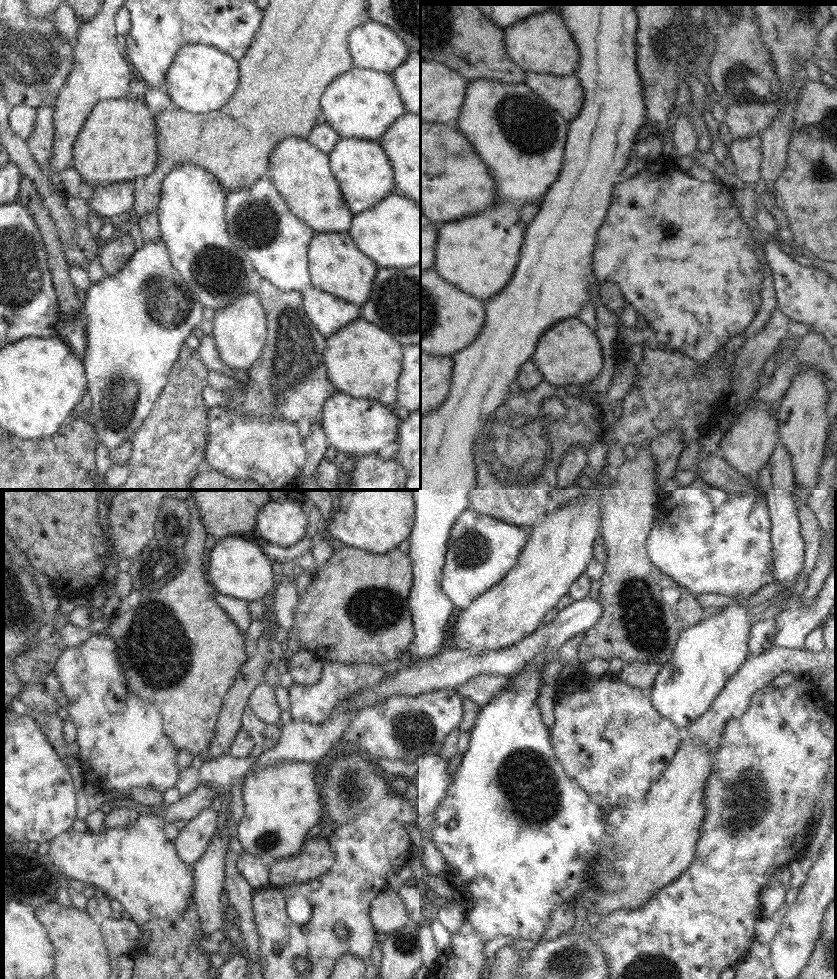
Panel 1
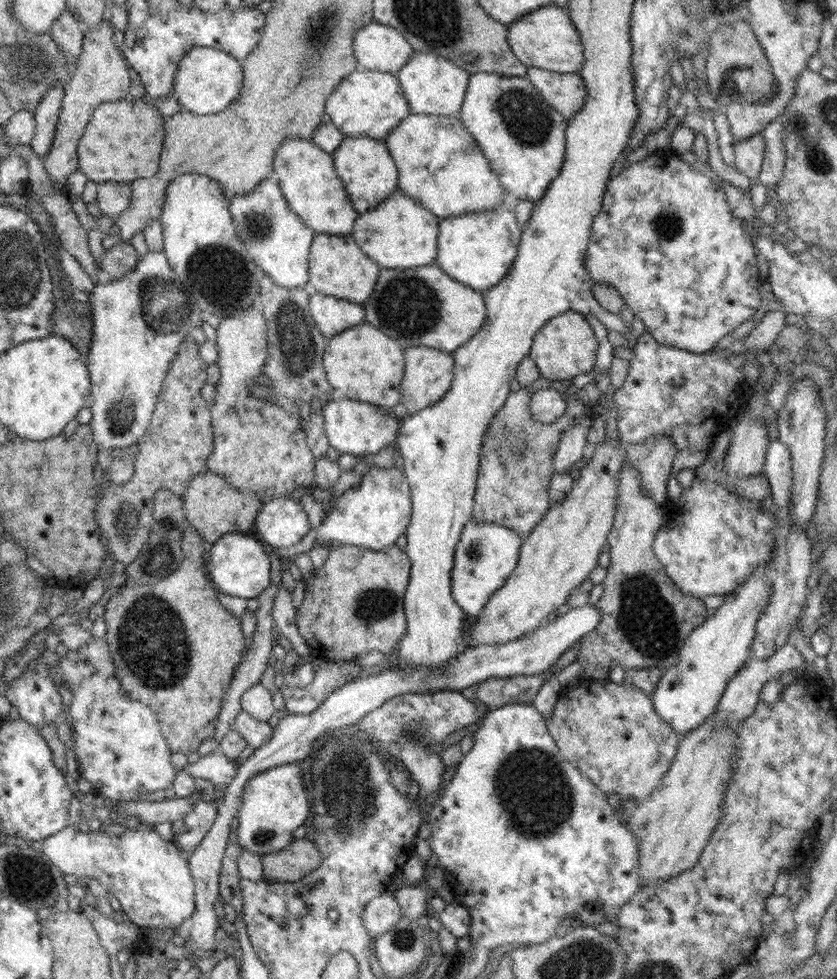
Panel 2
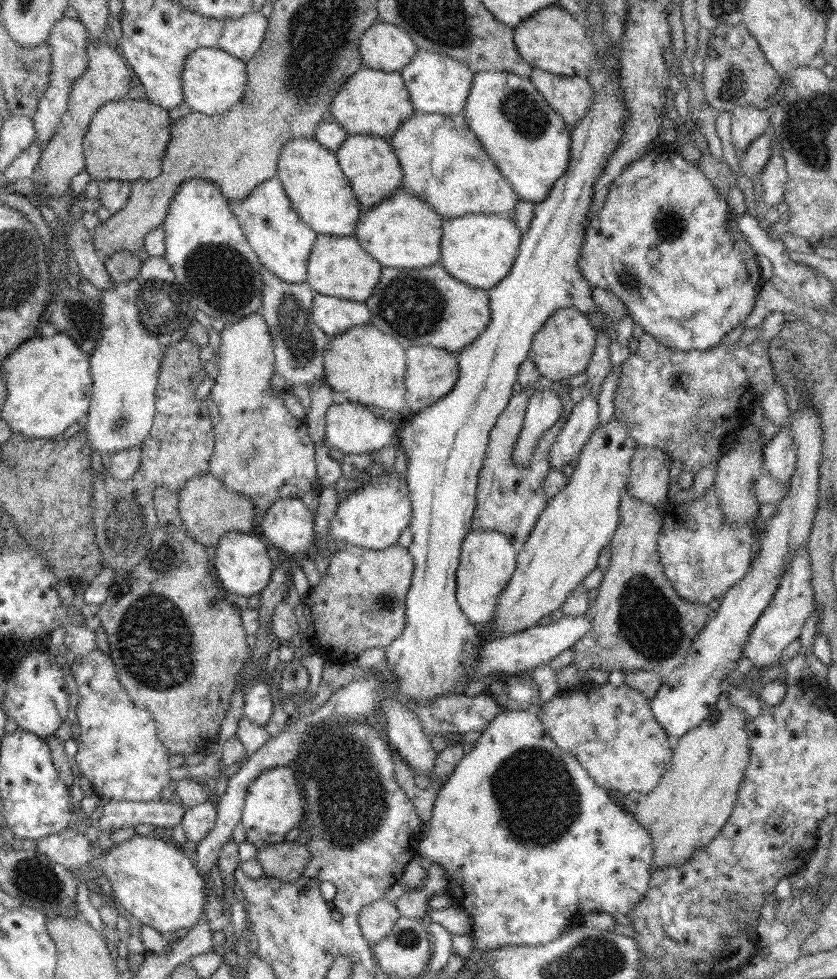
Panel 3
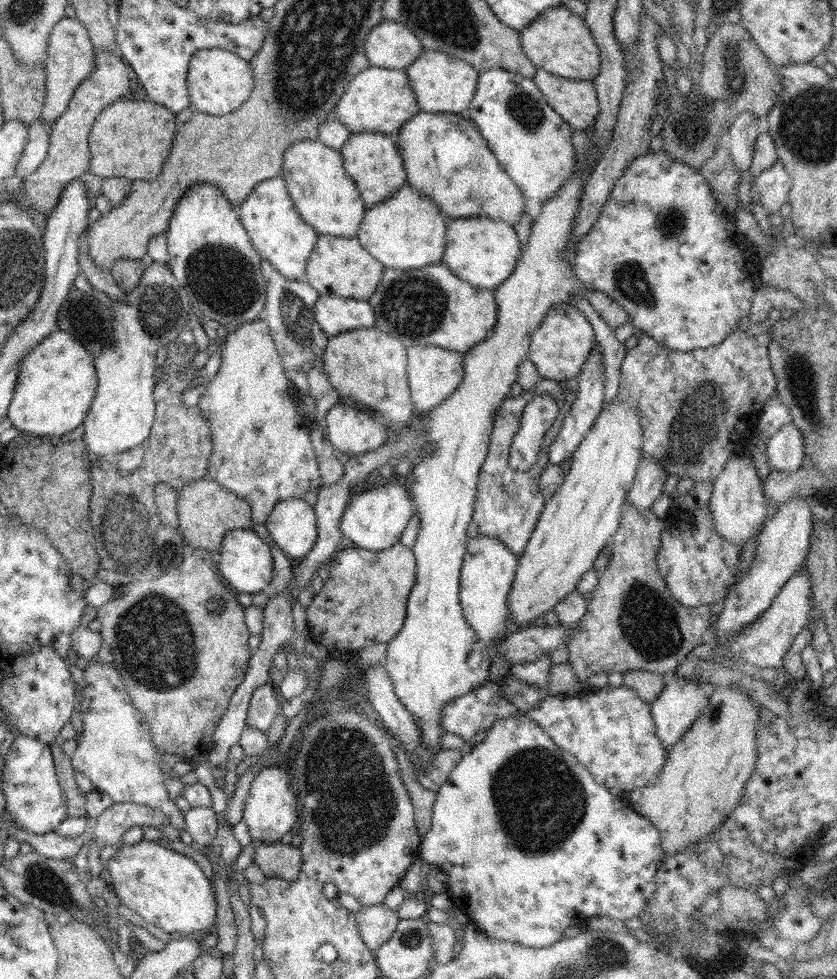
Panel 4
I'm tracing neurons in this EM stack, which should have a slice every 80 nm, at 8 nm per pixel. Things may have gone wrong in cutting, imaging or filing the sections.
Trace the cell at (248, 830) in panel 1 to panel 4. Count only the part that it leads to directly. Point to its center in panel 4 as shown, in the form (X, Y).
(271, 811)

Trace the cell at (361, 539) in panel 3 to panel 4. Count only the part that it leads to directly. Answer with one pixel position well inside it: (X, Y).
(375, 521)

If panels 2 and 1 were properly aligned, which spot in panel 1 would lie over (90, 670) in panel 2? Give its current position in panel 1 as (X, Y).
(95, 672)

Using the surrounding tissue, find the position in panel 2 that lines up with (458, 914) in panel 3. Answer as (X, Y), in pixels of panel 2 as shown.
(458, 914)

